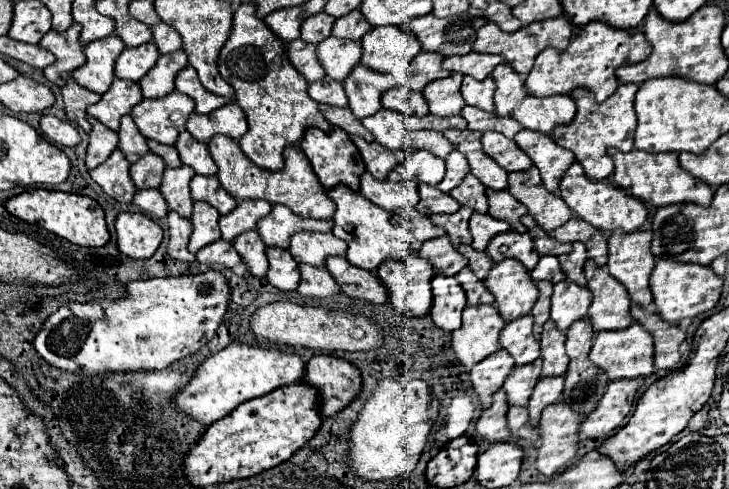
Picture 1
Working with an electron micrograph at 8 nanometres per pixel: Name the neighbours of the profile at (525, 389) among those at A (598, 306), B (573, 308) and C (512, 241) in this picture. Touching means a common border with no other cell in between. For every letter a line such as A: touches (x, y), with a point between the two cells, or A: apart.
A: apart
B: apart
C: apart

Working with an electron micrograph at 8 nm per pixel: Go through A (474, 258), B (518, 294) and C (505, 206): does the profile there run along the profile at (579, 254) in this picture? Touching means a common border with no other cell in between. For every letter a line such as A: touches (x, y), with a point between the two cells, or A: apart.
A: apart
B: apart
C: apart

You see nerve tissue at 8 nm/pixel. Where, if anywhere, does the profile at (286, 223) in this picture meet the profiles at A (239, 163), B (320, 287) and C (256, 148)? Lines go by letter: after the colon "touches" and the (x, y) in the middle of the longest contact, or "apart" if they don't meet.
A: touches (301, 215)
B: apart
C: apart

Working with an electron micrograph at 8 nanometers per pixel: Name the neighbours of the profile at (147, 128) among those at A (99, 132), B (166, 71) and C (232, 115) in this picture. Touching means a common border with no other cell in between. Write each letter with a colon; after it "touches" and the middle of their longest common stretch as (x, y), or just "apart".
A: apart
B: touches (158, 97)
C: touches (187, 120)

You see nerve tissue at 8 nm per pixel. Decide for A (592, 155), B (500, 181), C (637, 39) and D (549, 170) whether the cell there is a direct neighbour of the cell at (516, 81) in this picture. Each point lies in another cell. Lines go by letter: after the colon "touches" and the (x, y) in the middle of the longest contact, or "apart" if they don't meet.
A: touches (573, 116)
B: apart
C: touches (539, 96)
D: touches (536, 131)

